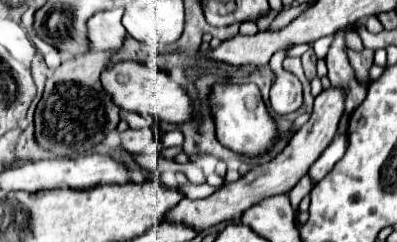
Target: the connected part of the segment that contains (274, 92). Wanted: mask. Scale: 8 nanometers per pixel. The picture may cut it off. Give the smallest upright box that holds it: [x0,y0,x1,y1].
[270,49,303,114]

